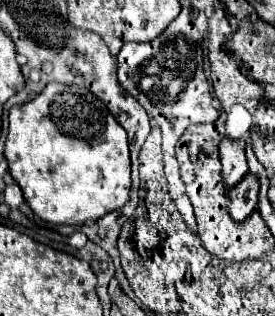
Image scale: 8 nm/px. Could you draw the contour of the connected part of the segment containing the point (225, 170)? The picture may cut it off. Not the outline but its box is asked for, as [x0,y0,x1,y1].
[220,137,248,187]

